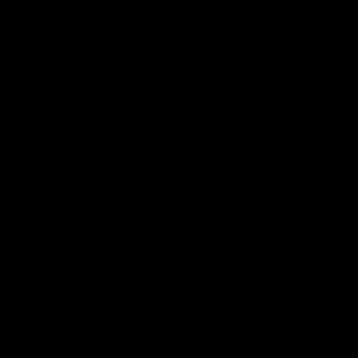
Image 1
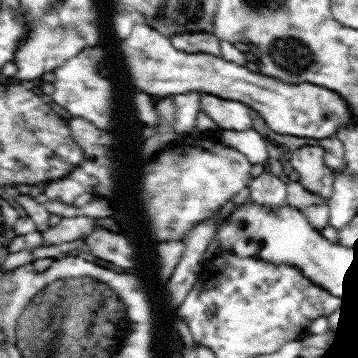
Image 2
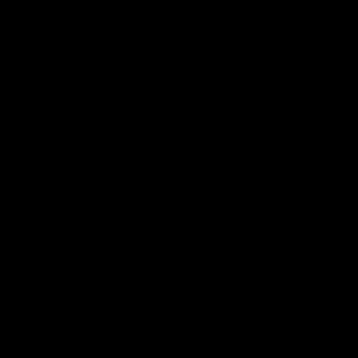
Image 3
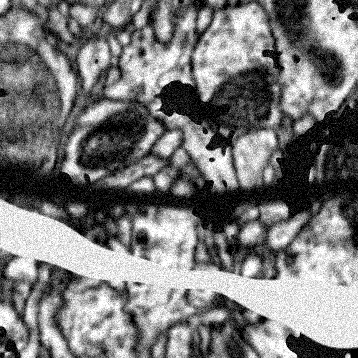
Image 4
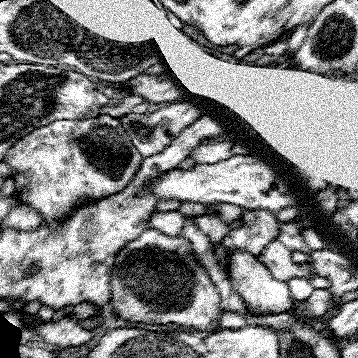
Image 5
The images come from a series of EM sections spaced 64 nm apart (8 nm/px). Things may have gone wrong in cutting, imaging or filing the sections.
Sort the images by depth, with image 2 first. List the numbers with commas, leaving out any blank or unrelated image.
2, 4, 5

